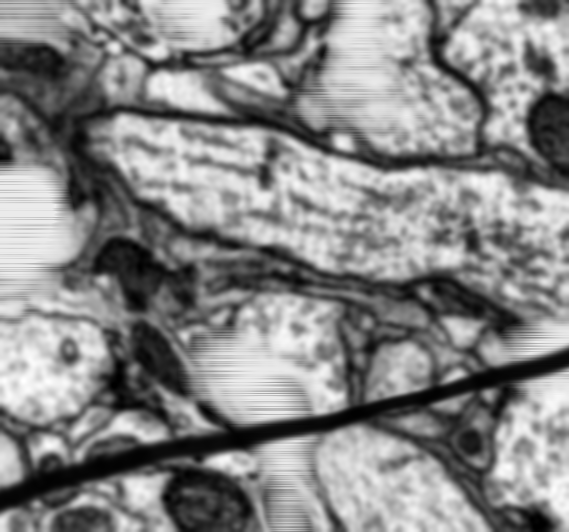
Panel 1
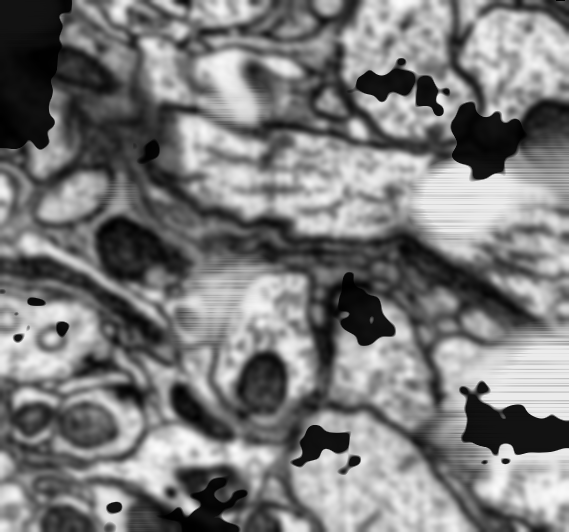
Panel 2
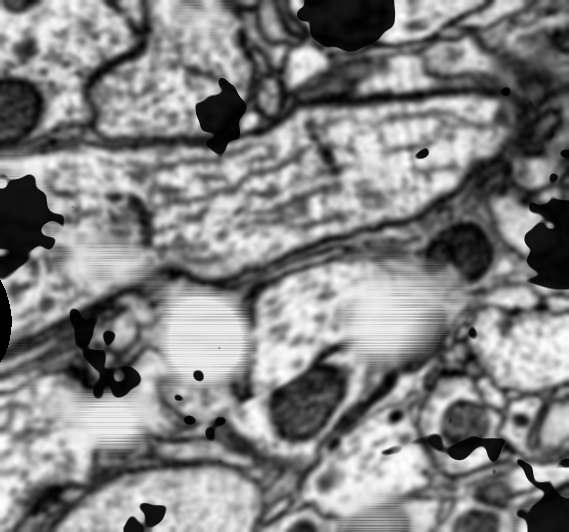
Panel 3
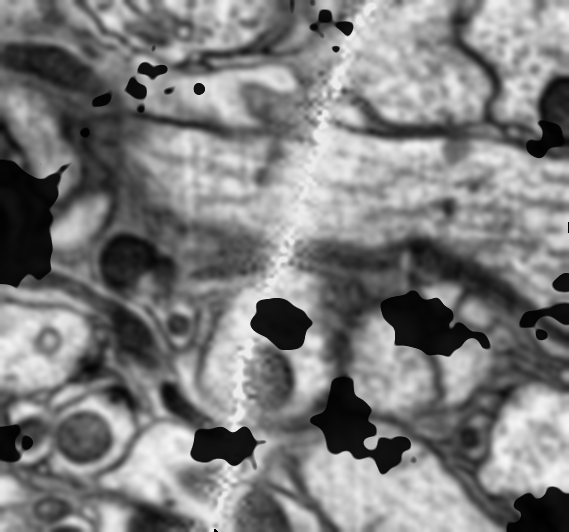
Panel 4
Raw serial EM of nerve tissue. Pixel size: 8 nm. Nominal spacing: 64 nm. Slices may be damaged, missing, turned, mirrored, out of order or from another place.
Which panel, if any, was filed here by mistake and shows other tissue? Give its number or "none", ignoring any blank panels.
none

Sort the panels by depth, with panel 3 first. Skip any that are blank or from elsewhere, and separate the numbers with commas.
3, 1, 4, 2

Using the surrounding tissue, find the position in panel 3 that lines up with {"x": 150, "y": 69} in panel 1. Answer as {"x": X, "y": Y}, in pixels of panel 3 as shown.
{"x": 409, "y": 55}

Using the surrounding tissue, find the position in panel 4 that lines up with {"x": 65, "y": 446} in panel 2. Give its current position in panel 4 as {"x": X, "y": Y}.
{"x": 65, "y": 464}

